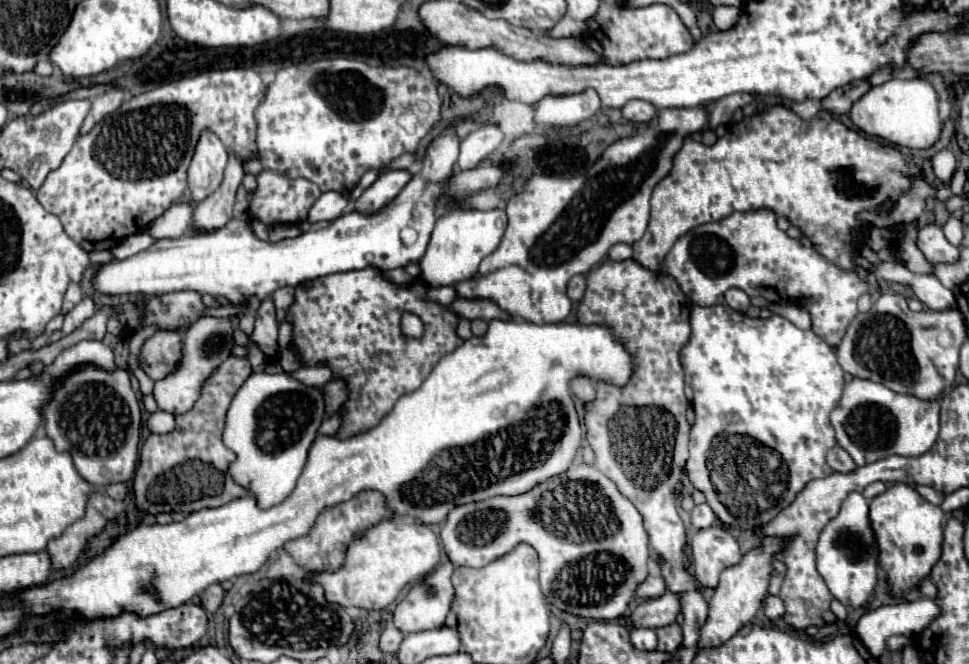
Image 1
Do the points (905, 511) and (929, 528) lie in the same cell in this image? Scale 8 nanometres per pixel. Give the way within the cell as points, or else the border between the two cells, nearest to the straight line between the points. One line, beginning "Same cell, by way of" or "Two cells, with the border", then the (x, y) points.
Same cell, by way of (918, 516)

